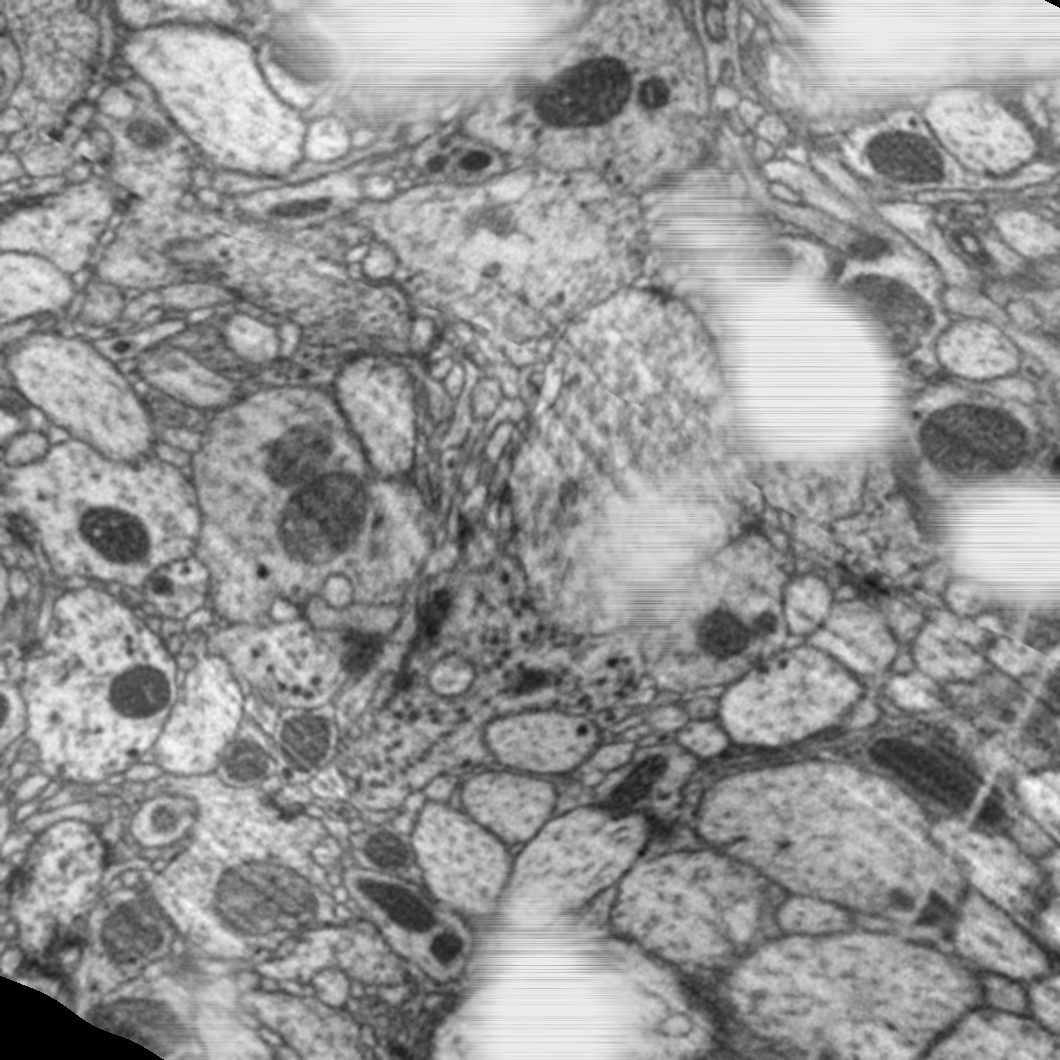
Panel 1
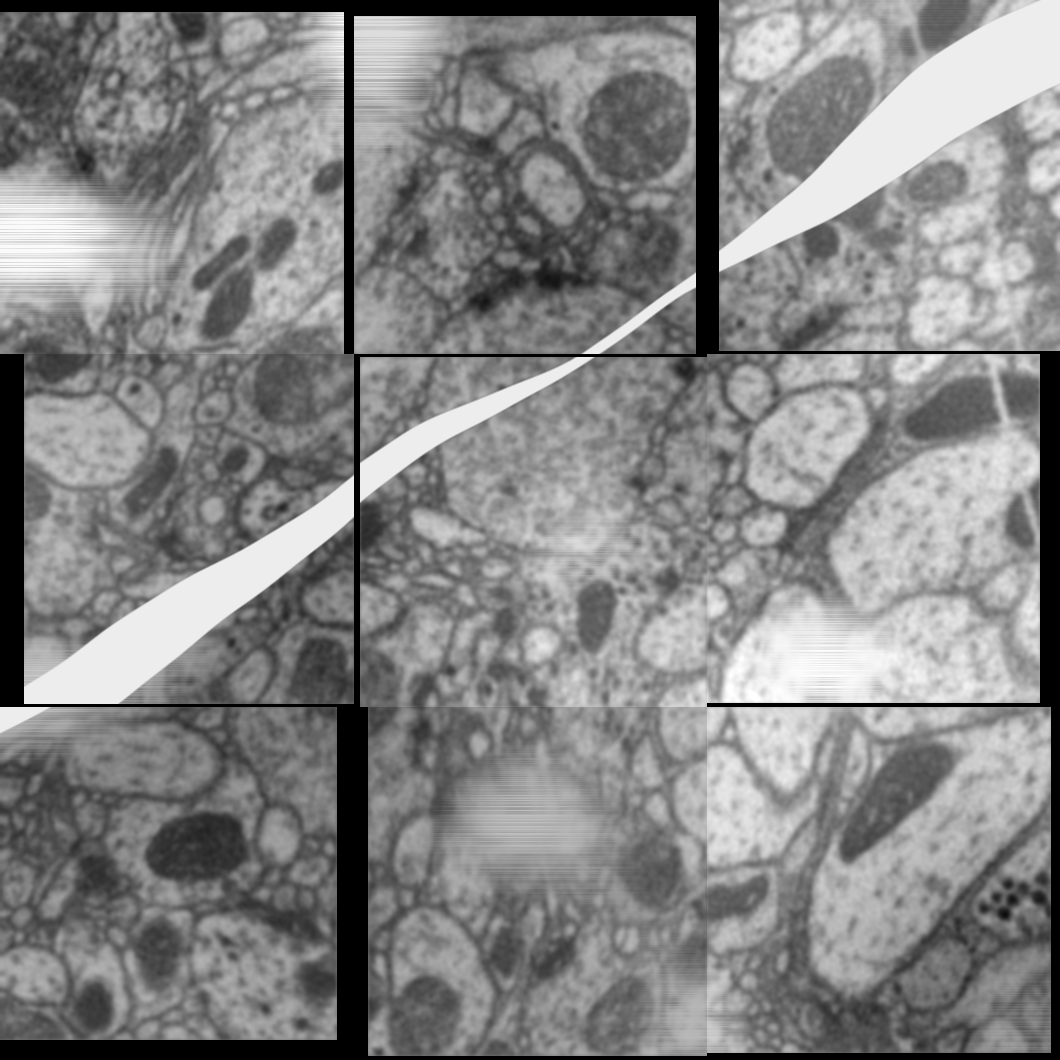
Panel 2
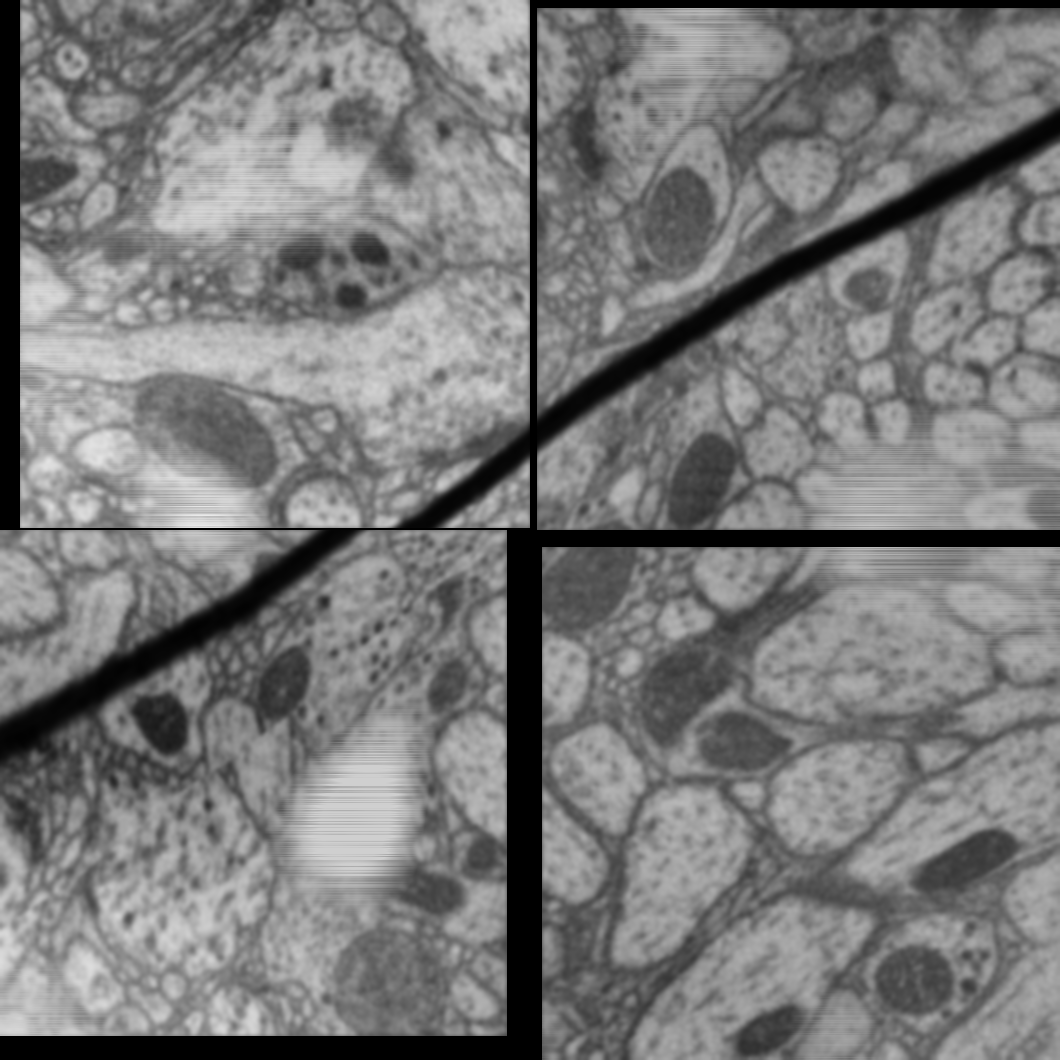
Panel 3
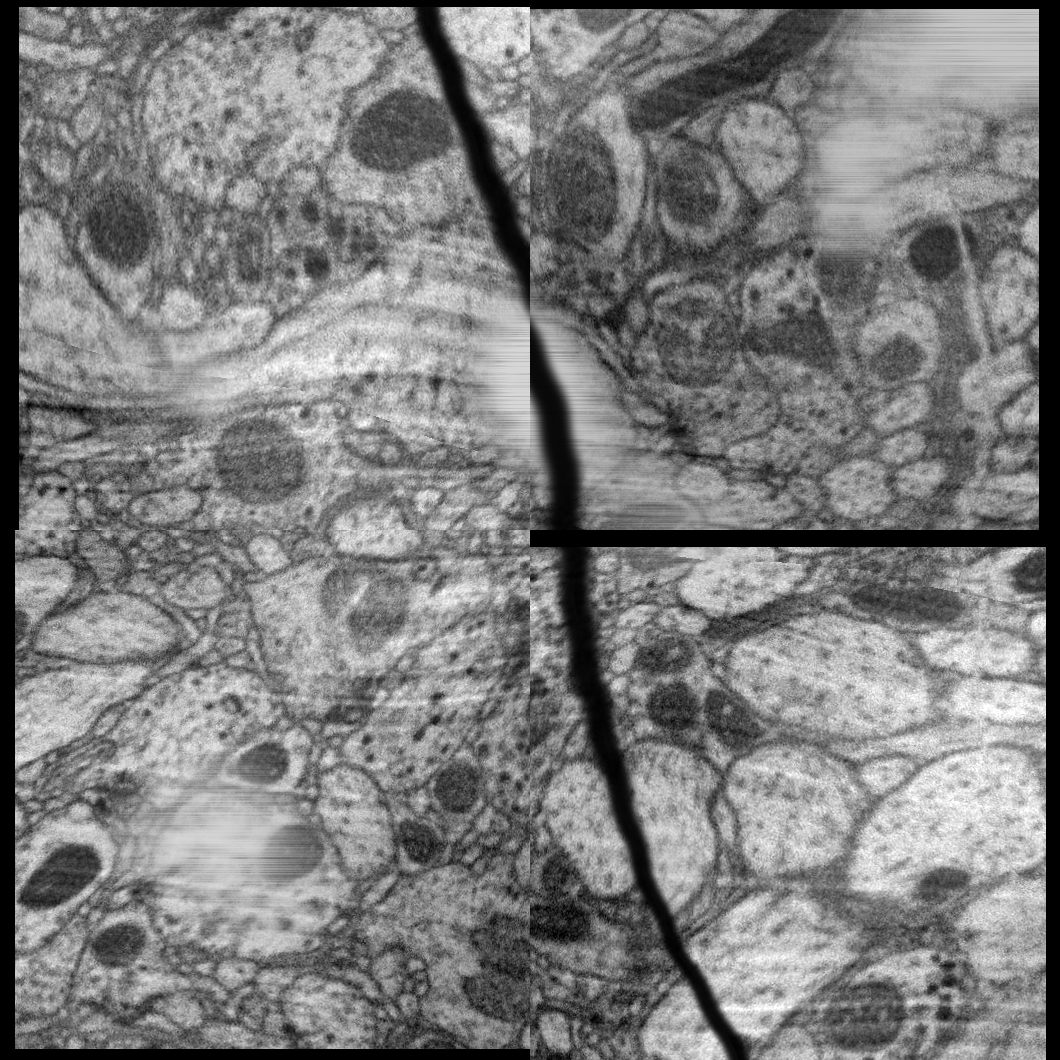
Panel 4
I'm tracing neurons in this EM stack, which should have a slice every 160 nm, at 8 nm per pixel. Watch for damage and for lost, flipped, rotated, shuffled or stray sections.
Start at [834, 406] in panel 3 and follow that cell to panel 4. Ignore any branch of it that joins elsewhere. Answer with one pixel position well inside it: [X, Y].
[859, 486]

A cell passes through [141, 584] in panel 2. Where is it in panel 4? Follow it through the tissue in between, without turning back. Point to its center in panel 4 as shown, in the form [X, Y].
[266, 552]

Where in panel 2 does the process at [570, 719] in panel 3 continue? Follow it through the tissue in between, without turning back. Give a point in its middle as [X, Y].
[691, 627]

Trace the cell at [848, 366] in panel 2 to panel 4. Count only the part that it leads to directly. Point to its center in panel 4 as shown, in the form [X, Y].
[756, 509]

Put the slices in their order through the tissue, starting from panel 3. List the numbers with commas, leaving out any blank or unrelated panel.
3, 4, 1, 2

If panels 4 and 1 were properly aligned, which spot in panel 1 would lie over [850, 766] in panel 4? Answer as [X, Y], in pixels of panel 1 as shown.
[745, 895]

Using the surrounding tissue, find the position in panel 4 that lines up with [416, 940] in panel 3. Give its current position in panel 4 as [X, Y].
[525, 927]

